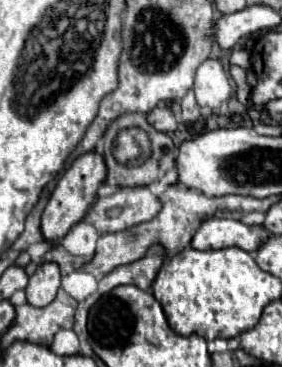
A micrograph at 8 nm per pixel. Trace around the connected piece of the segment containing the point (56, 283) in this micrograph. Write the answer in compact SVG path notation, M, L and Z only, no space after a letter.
M43 262L35 270L35 274L29 278L29 284L25 288L27 302L31 306L47 306L57 296L57 290L61 286L61 272L55 262Z

